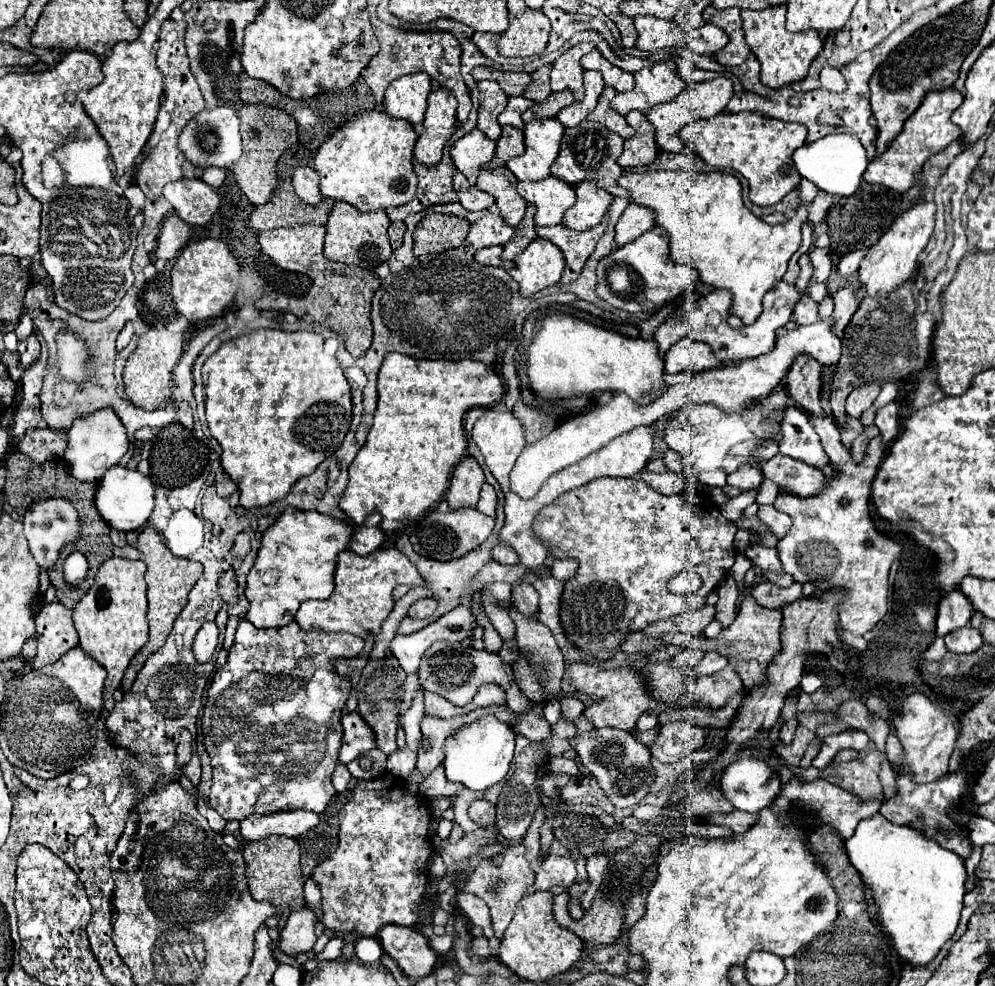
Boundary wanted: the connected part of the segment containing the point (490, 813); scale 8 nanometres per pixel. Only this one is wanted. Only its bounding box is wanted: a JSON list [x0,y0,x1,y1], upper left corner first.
[469,800,495,828]

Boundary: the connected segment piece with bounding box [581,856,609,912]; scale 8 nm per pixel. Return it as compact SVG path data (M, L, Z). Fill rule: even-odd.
M591 856L591 858L587 860L589 888L585 890L585 892L587 892L587 894L585 894L585 898L581 898L581 906L583 906L583 910L585 910L585 912L587 912L587 910L591 908L591 904L593 904L595 892L599 890L601 882L603 882L603 874L605 874L605 870L607 870L607 864L609 864L609 860L607 860L605 856Z

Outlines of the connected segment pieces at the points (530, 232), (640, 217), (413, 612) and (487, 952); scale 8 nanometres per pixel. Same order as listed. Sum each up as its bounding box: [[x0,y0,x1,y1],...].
[[501,204,537,260],[615,204,655,246],[409,598,437,618],[471,938,491,958]]

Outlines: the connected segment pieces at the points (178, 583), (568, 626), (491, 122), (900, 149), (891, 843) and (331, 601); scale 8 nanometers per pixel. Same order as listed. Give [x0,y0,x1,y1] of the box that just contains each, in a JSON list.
[[121,526,203,692],[533,478,737,660],[477,80,507,140],[865,88,963,192],[845,812,965,966],[295,548,425,686]]

